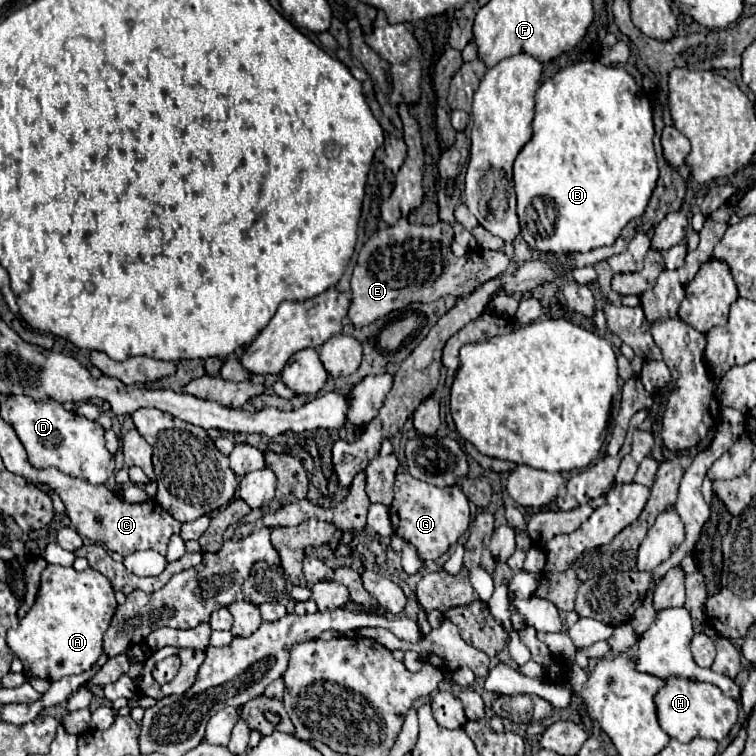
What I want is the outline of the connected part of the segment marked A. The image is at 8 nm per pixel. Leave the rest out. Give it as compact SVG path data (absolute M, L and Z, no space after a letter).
M48 566L42 574L40 592L30 608L30 612L20 620L18 628L10 630L6 636L6 642L14 656L18 656L24 664L24 676L36 676L36 678L48 678L48 680L60 680L64 676L82 674L86 672L102 654L104 654L104 632L108 630L112 618L116 614L116 598L114 588L100 572L88 568L84 572L76 572L74 568L64 566Z

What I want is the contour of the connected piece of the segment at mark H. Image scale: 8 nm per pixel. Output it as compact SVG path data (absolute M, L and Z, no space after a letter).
M668 678L664 690L656 694L656 708L658 708L658 722L662 730L676 738L678 742L690 742L696 736L724 740L730 728L738 720L738 704L732 698L726 698L720 688L706 682L682 680L682 678Z

